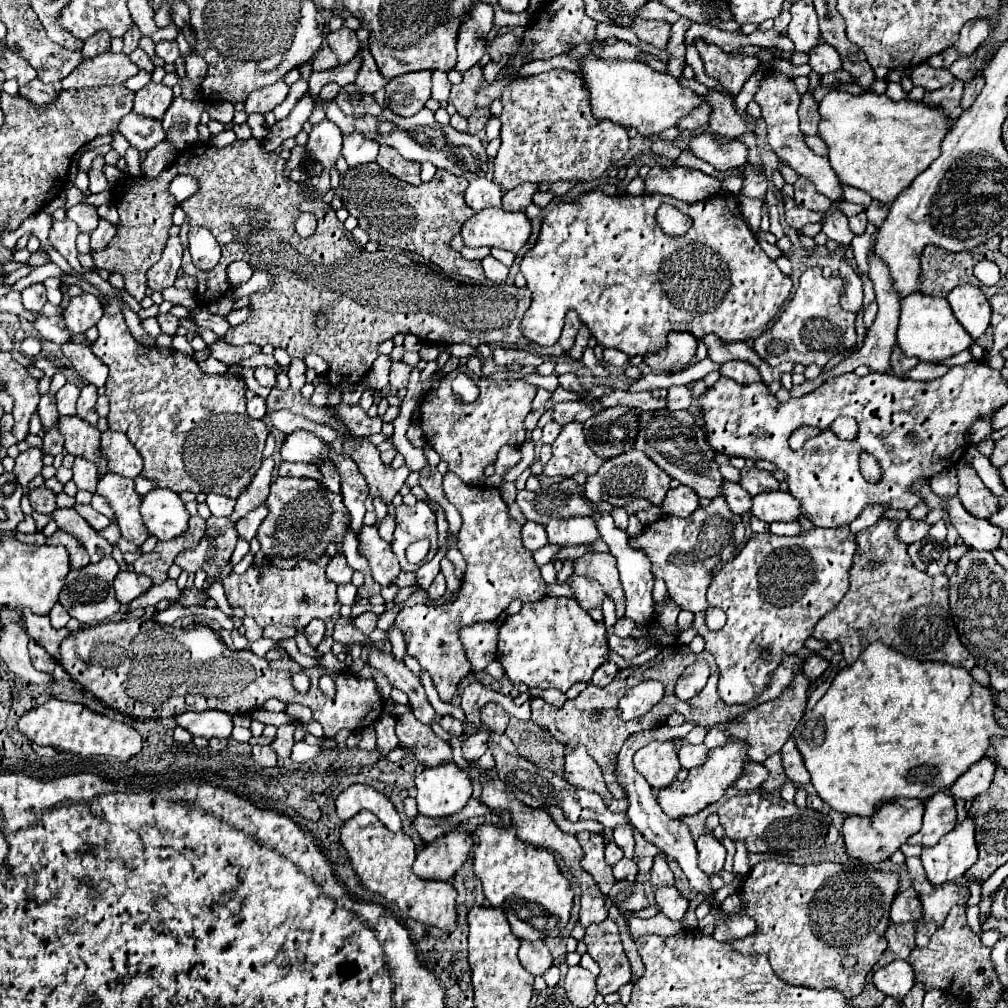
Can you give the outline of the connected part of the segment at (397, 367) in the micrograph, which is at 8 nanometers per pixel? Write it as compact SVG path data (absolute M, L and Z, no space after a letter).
M392 362L390 366L390 386L400 390L400 388L406 388L408 380L410 380L410 372L412 372L412 366L404 364L404 362Z

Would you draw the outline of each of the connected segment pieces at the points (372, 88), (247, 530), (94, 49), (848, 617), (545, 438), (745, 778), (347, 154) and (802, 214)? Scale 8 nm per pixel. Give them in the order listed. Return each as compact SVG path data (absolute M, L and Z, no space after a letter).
M362 48L362 52L360 52L360 70L358 70L358 76L354 80L356 90L360 94L374 94L384 84L386 84L386 80L380 76L370 50Z
M260 504L260 506L254 508L250 514L246 514L246 516L236 524L236 530L240 532L240 536L250 542L250 540L254 538L256 530L258 530L258 526L260 526L262 520L266 518L266 514L268 514L268 506L266 506L266 504Z
M96 32L94 36L90 36L86 42L84 42L84 48L82 48L82 54L86 58L94 58L102 52L108 52L110 50L110 40L112 36L108 32Z
M884 518L856 534L858 550L850 570L850 588L840 604L816 624L812 636L838 642L846 664L852 664L870 642L880 640L918 660L942 660L972 670L976 660L960 642L948 610L948 576L926 576L918 572L896 530L898 522Z
M548 422L546 426L544 426L544 434L542 434L542 442L544 444L552 444L556 438L558 438L558 434L560 434L560 430L562 430L562 426L558 424L558 422Z
M746 762L742 776L734 782L736 790L748 792L748 790L758 790L762 786L762 782L766 780L766 768L764 764L756 764L756 762Z
M350 132L344 134L344 146L342 146L342 156L346 158L348 166L358 166L358 164L370 164L378 156L380 144L362 136L360 132Z
M796 206L792 210L786 210L786 216L784 216L786 224L794 230L800 230L804 224L810 224L810 222L820 222L822 216L818 216L818 212L810 212L802 206Z

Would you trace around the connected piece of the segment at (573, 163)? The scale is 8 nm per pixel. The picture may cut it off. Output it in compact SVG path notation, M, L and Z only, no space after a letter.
M568 70L516 78L502 90L502 144L494 158L494 180L504 192L524 184L596 180L628 152L626 128L594 120L582 78Z

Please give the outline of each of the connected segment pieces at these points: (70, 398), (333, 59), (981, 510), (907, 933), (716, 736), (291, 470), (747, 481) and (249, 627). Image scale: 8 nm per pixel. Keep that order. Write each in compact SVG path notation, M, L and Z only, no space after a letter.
M64 384L56 396L56 406L60 416L74 416L76 414L76 400L78 400L80 388L74 384Z
M326 46L326 48L322 48L318 54L316 54L316 58L314 58L314 62L312 62L312 68L314 70L330 70L330 68L336 68L338 66L338 56Z
M972 466L958 468L958 486L958 498L972 516L990 518L998 510L996 496L984 486Z
M890 924L890 928L886 932L888 948L882 954L882 958L876 964L876 968L880 964L890 964L890 962L894 962L898 958L908 958L910 952L916 948L914 934L916 934L916 926L914 924Z
M712 728L708 734L706 734L706 738L704 738L704 744L708 746L708 748L716 748L716 746L724 746L726 744L726 734L722 732L722 730L718 730L718 728Z
M282 462L280 476L294 476L294 478L312 478L312 480L322 480L322 474L318 466L314 464L296 464L296 462Z
M744 468L740 472L740 486L750 492L752 496L760 494L760 492L768 492L768 490L778 490L780 482L766 470L760 468Z
M246 616L246 618L242 620L242 624L246 626L246 638L248 638L250 642L256 642L258 638L262 638L262 628L256 624L256 620L254 620L254 618Z

